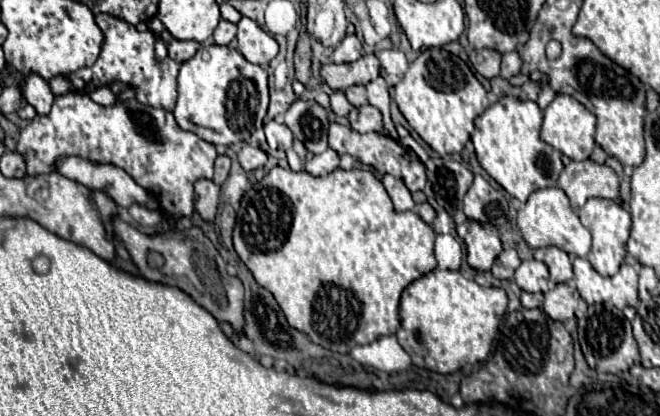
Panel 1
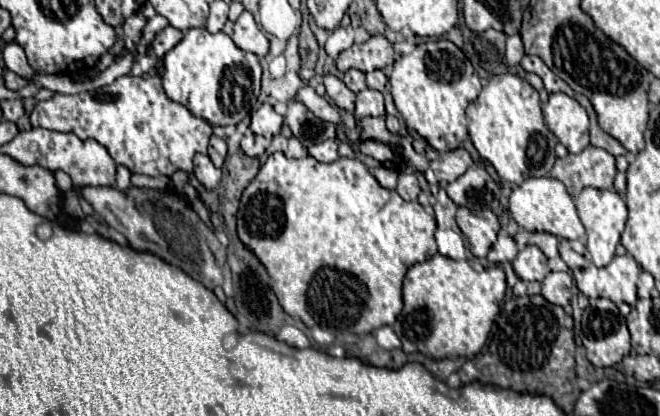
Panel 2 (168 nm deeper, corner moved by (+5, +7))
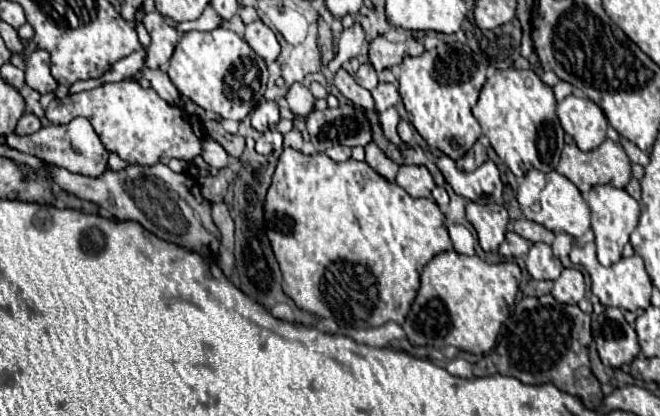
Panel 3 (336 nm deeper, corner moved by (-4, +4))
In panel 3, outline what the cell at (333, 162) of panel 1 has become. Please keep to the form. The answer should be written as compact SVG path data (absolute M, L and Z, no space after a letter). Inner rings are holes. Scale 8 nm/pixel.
M333 145L331 149L327 149L327 155L333 161L347 161L351 157L351 149L345 147L345 145Z

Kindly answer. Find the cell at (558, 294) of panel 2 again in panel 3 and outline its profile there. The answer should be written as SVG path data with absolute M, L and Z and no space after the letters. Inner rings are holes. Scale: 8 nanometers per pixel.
M563 269L559 279L555 279L555 287L551 295L559 303L579 303L585 297L585 279L579 269Z

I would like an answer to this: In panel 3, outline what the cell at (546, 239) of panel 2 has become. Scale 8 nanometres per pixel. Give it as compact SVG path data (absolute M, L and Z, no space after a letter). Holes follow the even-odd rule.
M519 217L519 219L513 221L513 231L515 231L517 235L521 235L521 237L533 241L533 243L543 241L543 243L549 243L549 245L551 245L553 239L555 239L555 235L553 235L549 229L545 229L543 225L539 225L539 223L535 223L535 221L529 221L529 219L525 219L525 217Z

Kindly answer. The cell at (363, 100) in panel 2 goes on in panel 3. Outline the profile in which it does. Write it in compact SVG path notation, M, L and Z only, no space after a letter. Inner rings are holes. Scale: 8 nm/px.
M379 83L373 91L371 91L373 99L375 99L375 107L377 111L385 111L389 107L393 107L399 100L399 91L395 89L393 83Z

